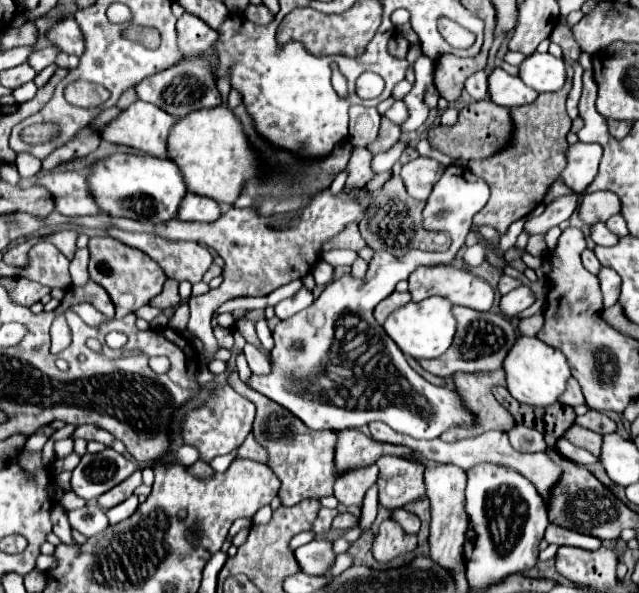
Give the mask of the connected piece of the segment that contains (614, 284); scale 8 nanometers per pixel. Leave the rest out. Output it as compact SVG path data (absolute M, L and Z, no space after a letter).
M601 267L599 271L599 283L601 283L601 293L603 293L603 303L605 307L611 307L617 303L619 299L619 289L621 289L621 277L609 269L609 267Z

